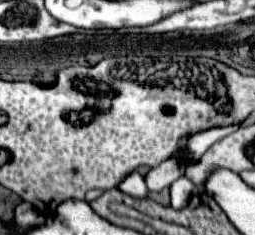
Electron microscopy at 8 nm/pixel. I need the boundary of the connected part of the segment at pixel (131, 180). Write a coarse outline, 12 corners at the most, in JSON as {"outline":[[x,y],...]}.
{"outline":[[138,172],[120,182],[124,194],[134,198],[148,196],[146,182]]}

